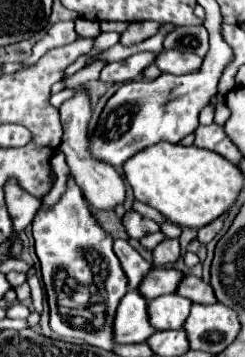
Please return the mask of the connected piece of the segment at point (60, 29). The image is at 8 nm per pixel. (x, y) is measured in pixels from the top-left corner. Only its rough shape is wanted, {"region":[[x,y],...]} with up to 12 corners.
{"region":[[57,22],[33,46],[35,64],[49,48],[77,40],[73,22]]}

